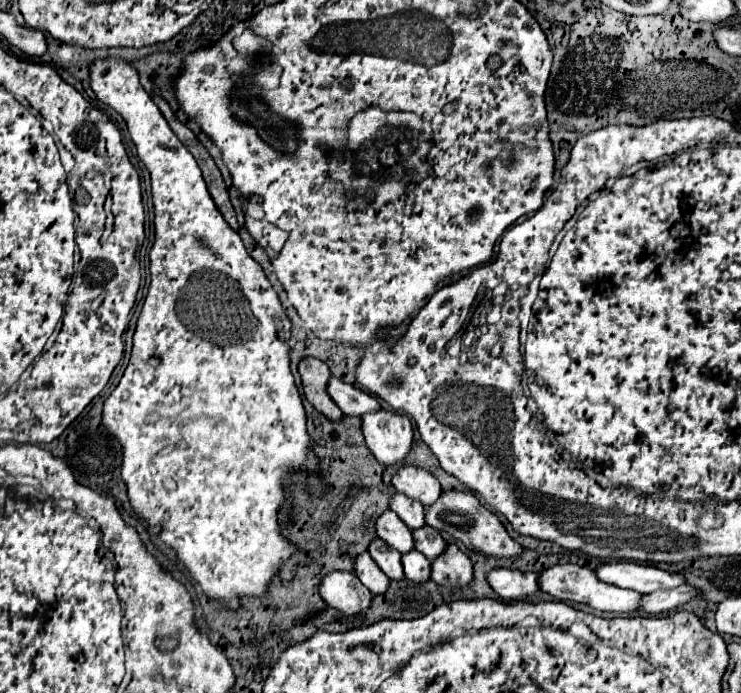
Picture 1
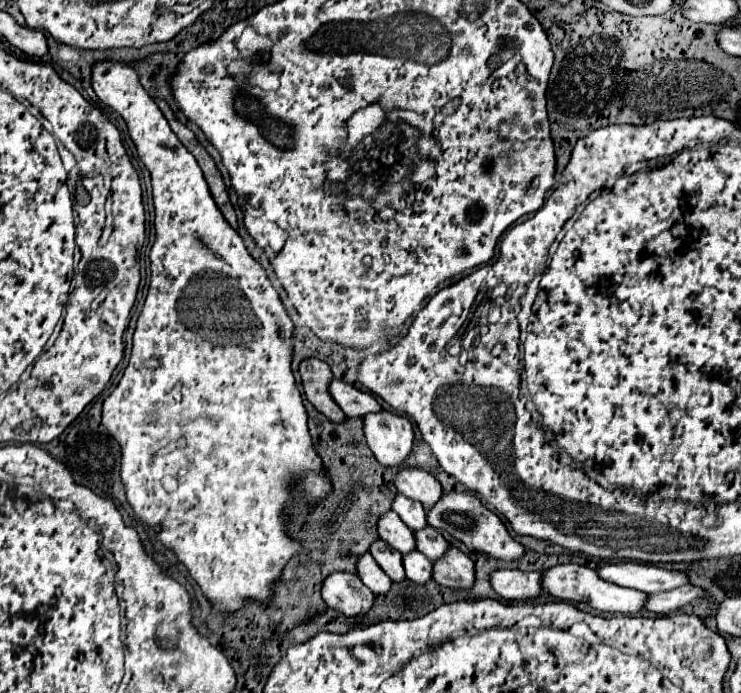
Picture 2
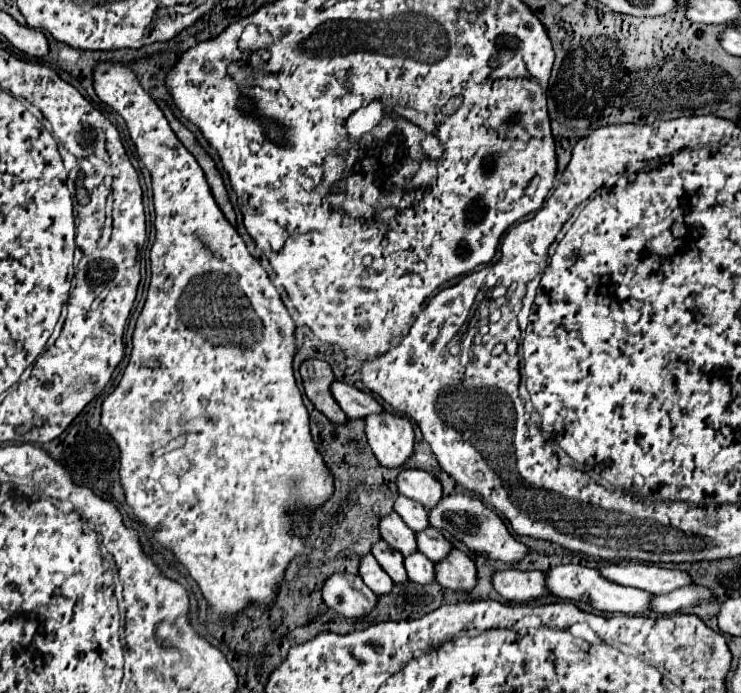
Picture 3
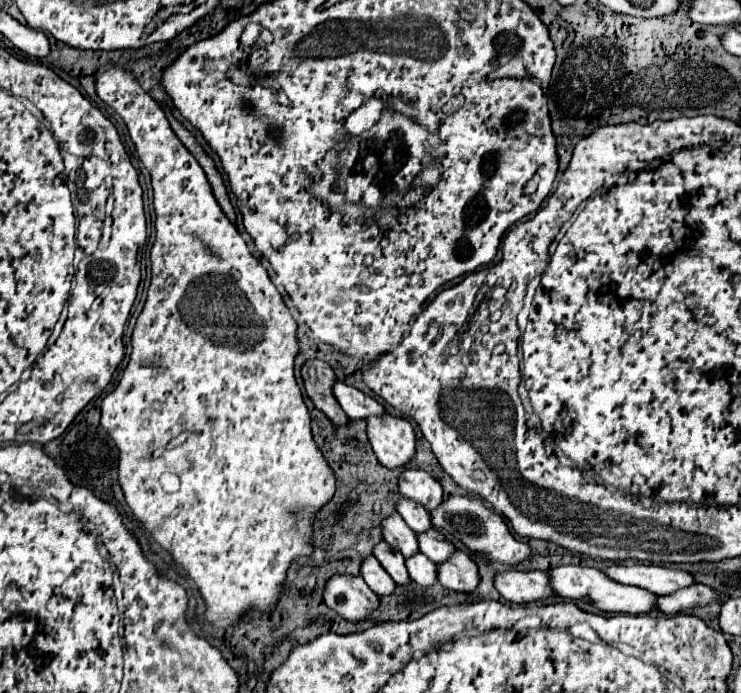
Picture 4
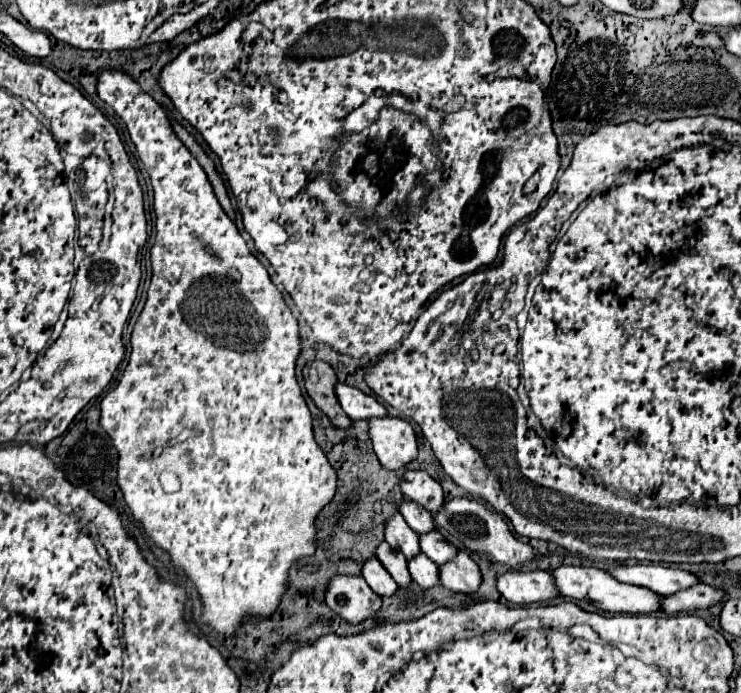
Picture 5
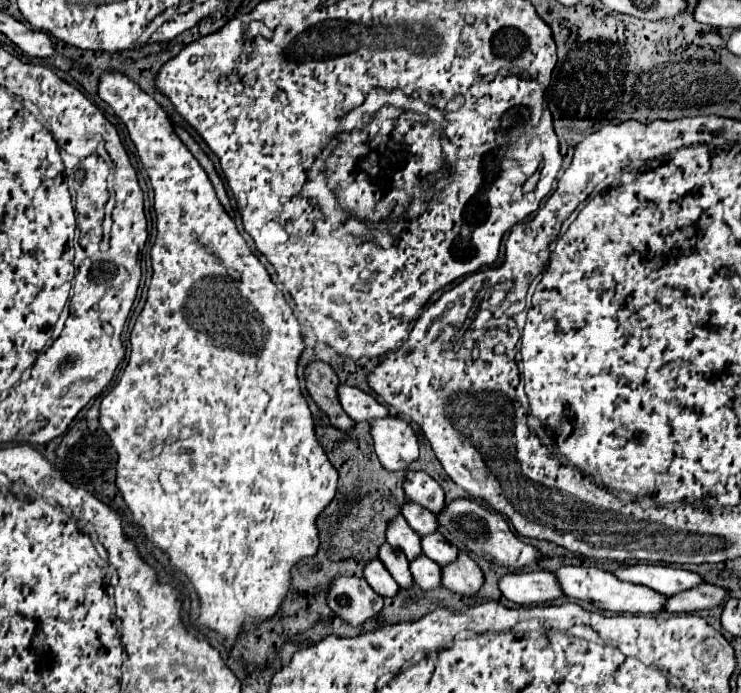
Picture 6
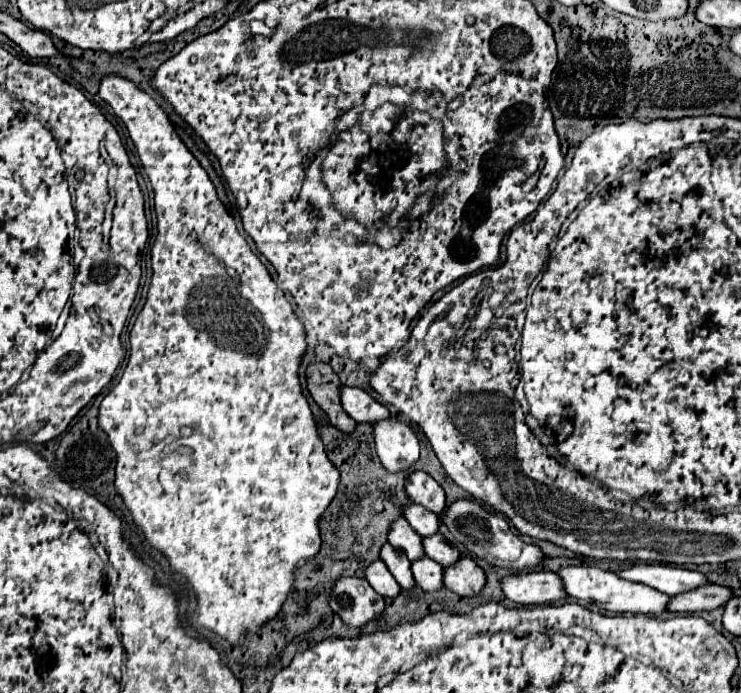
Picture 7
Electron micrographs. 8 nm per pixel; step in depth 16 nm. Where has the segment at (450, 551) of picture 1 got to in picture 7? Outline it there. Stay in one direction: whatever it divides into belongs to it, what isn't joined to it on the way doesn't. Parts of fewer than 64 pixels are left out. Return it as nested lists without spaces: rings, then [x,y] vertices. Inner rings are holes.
[[[464,554],[458,564],[448,566],[444,570],[444,584],[448,590],[452,590],[464,598],[470,598],[470,596],[478,596],[484,590],[486,574],[474,562],[474,558]]]

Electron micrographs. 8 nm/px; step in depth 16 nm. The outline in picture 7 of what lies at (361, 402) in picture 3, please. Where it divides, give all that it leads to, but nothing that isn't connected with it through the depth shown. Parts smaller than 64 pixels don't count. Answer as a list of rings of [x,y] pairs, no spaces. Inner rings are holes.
[[[342,386],[342,406],[356,422],[370,422],[372,424],[376,420],[388,420],[392,416],[384,404],[376,402],[362,388]]]

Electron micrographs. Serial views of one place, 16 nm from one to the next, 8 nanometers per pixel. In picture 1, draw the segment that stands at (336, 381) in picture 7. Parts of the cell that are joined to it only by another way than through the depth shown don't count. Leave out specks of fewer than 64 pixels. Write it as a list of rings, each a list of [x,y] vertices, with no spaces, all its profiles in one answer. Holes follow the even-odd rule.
[[[304,358],[298,364],[298,372],[302,376],[302,388],[306,400],[322,412],[328,420],[340,422],[344,418],[342,410],[336,406],[336,402],[328,394],[328,380],[330,380],[330,368],[326,362],[318,358]]]

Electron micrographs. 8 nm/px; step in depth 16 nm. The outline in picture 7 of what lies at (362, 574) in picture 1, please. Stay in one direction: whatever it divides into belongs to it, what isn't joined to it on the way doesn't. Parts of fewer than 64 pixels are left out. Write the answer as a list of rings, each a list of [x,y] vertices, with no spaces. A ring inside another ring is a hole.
[[[376,560],[372,562],[372,566],[368,566],[366,580],[384,598],[396,598],[402,592],[400,584],[396,584],[394,576],[388,572],[388,566],[382,560]]]

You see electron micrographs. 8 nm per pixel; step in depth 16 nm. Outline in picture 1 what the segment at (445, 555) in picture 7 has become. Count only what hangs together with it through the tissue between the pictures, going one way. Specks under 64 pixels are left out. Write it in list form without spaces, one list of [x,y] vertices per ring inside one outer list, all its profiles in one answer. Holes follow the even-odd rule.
[[[426,526],[420,528],[420,532],[412,532],[414,534],[414,544],[416,550],[422,552],[424,556],[428,556],[428,560],[436,560],[440,554],[446,552],[446,540],[440,536],[440,532],[436,532],[436,528]]]

